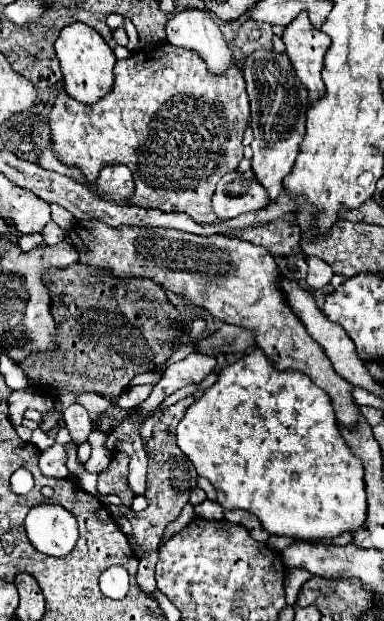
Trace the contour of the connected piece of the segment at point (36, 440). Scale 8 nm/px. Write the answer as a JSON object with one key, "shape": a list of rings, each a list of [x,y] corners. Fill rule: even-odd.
{"shape":[[[36,429],[36,431],[32,433],[30,443],[32,443],[32,445],[36,445],[36,447],[42,451],[44,447],[50,447],[50,445],[54,443],[54,437],[52,437],[52,435],[48,435],[48,433],[44,433],[42,429]]]}

